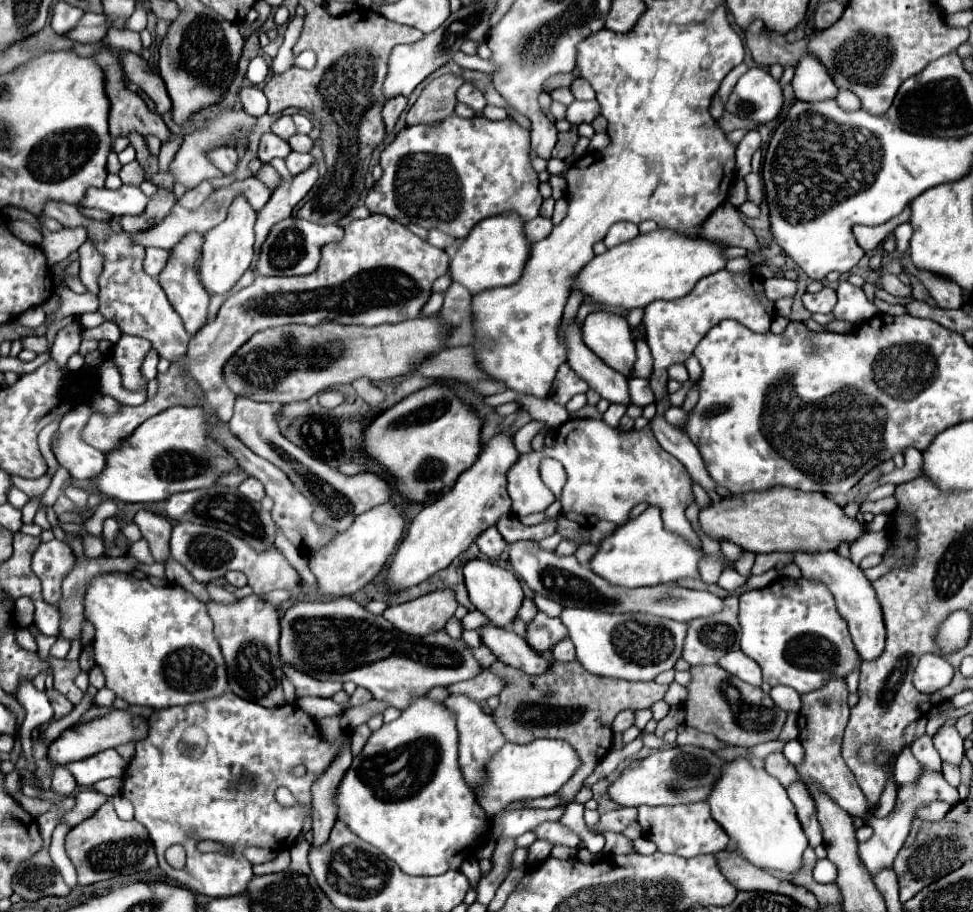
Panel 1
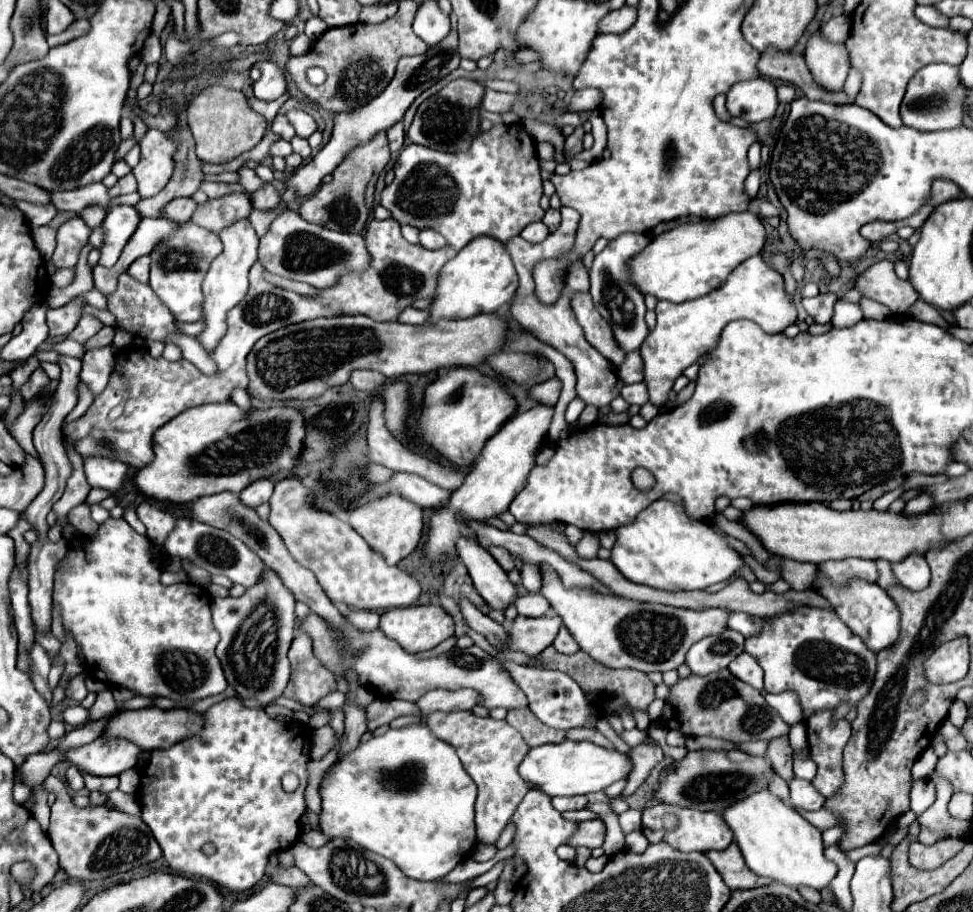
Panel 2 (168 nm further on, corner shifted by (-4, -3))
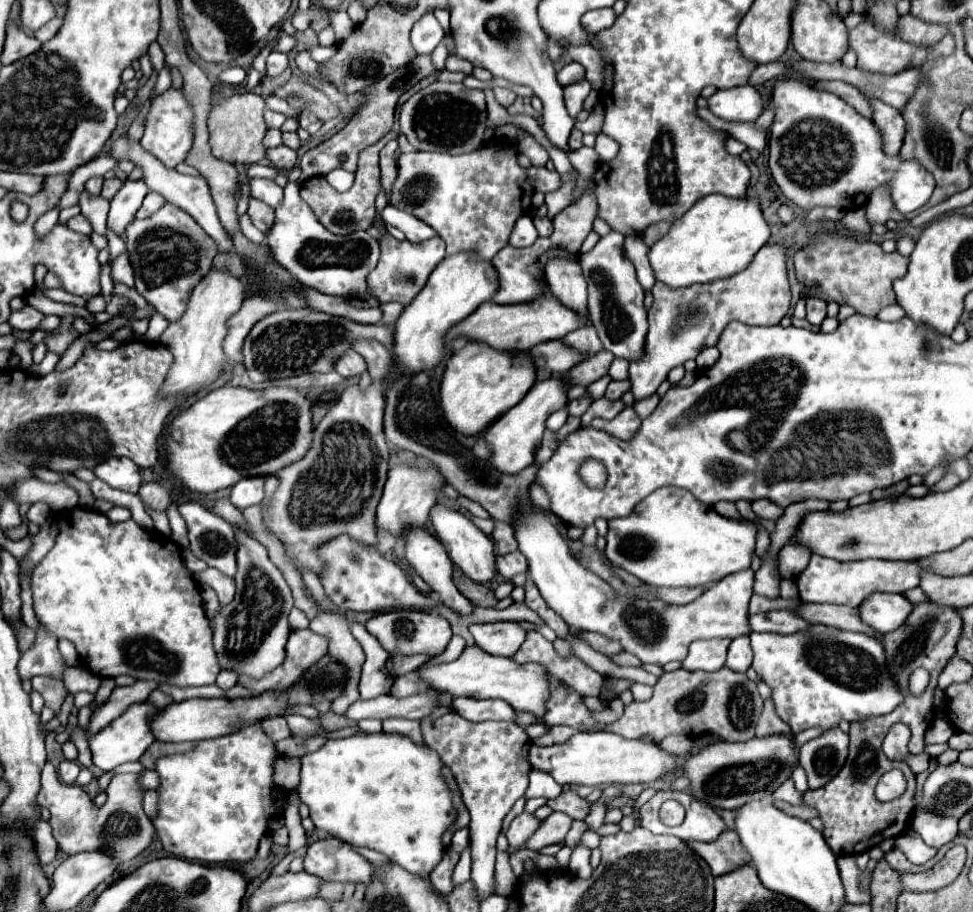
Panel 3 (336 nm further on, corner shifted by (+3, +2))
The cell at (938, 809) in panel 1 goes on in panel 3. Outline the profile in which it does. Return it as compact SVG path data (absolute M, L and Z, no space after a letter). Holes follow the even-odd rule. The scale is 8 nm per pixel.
M914 831L902 833L900 837L896 837L894 843L896 843L894 847L900 849L900 851L906 855L906 859L908 859L910 863L914 863L914 865L922 865L922 863L930 861L930 859L938 853L936 849L924 845L924 841L920 841L920 837L916 837Z

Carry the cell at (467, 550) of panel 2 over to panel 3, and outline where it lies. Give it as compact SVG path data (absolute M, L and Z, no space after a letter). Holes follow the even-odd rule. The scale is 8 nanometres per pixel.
M434 505L430 509L430 521L434 525L434 531L438 535L438 539L442 541L442 545L446 547L450 559L454 565L458 565L472 581L478 581L478 583L488 583L496 569L494 569L494 543L490 537L486 537L468 517L464 517L462 511L458 509L452 509L448 505Z

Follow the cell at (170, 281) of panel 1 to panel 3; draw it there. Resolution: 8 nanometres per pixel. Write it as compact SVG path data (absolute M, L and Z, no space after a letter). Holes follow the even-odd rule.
M166 203L154 215L142 221L132 221L126 227L126 251L136 275L136 291L168 321L184 315L184 305L200 277L204 277L216 253L216 243L204 229L182 209Z

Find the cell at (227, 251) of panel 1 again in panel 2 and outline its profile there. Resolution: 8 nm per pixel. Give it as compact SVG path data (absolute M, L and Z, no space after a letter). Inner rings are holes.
M247 218L237 220L233 226L221 230L219 238L223 236L223 252L211 262L209 272L203 282L203 294L205 294L205 330L197 338L207 352L211 352L217 342L223 338L227 332L227 312L237 306L249 288L249 270L257 262L257 246L259 246L259 236L253 230L251 222Z

